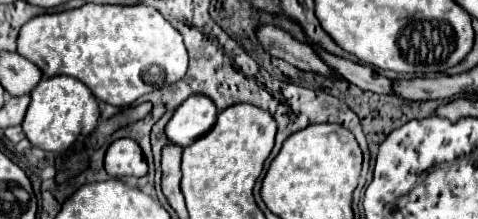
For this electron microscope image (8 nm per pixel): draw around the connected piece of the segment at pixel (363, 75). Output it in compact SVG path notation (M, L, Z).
M318 49L318 53L322 53L322 57L330 57L334 69L338 69L338 73L342 73L342 77L354 85L358 85L364 91L372 91L372 93L380 93L380 95L394 95L394 83L392 79L376 73L372 67L362 65L362 63L354 63L342 57L334 57L322 49Z

